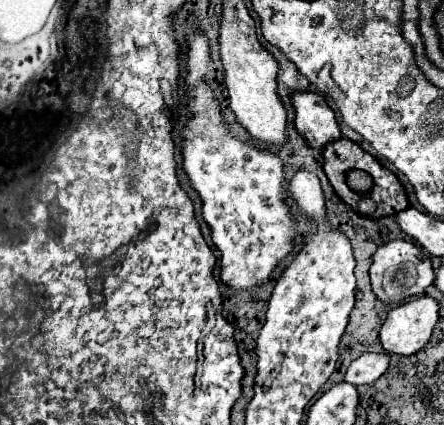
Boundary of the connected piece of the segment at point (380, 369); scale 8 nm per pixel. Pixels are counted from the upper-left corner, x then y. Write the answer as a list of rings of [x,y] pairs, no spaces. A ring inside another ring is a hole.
[[[365,352],[357,360],[351,362],[345,374],[345,382],[359,386],[359,384],[373,384],[377,378],[385,374],[389,368],[389,354],[375,354],[375,352]]]

